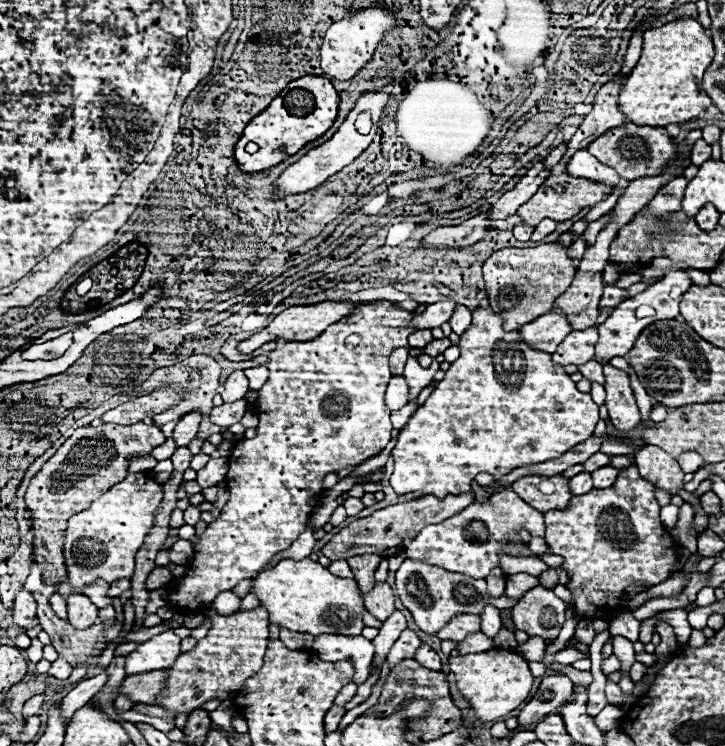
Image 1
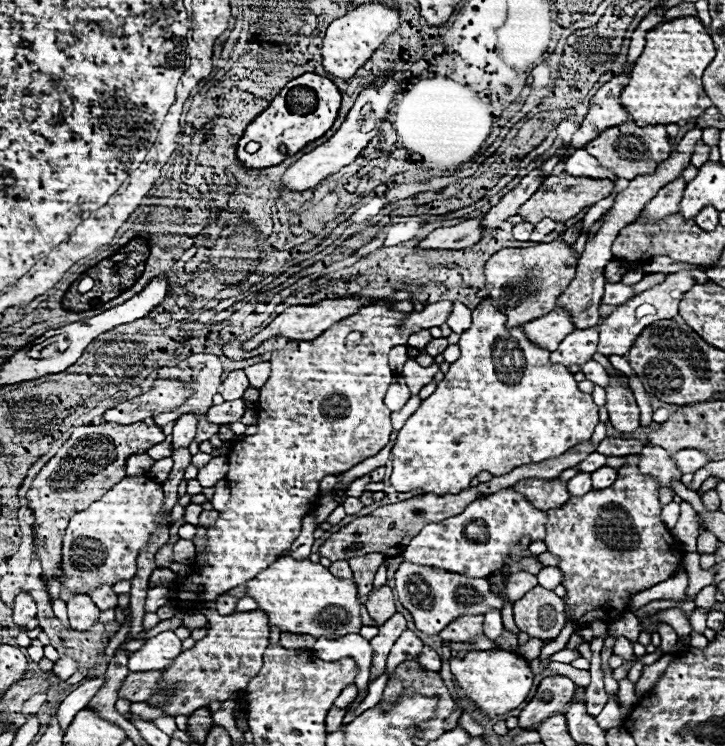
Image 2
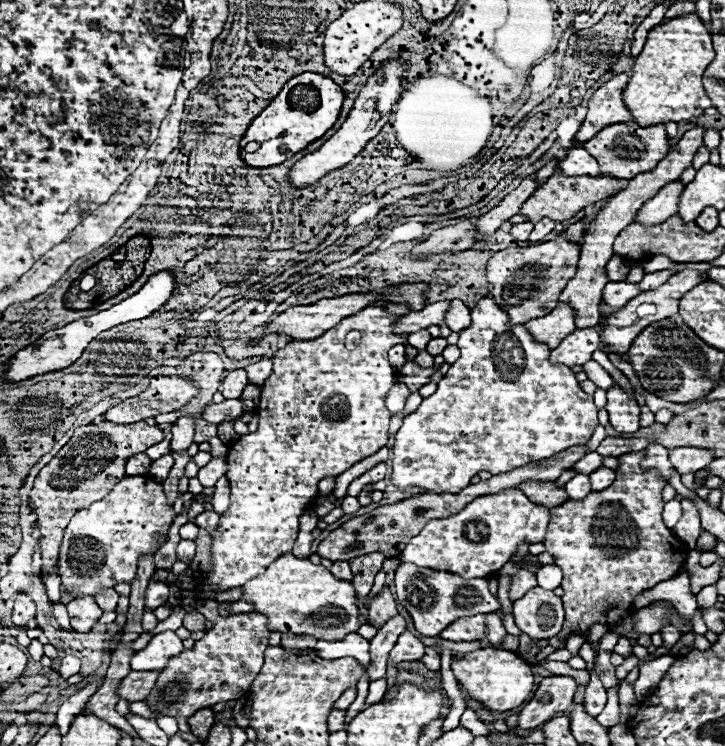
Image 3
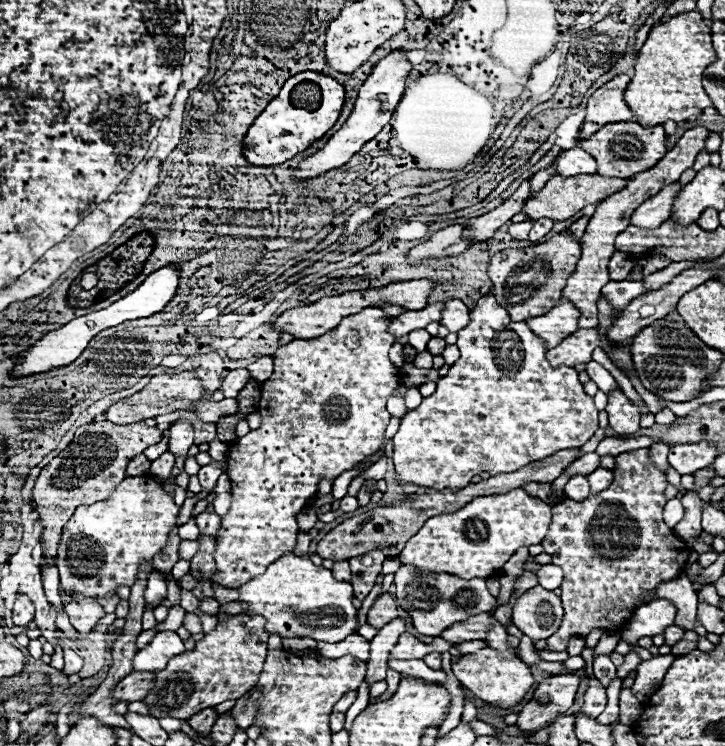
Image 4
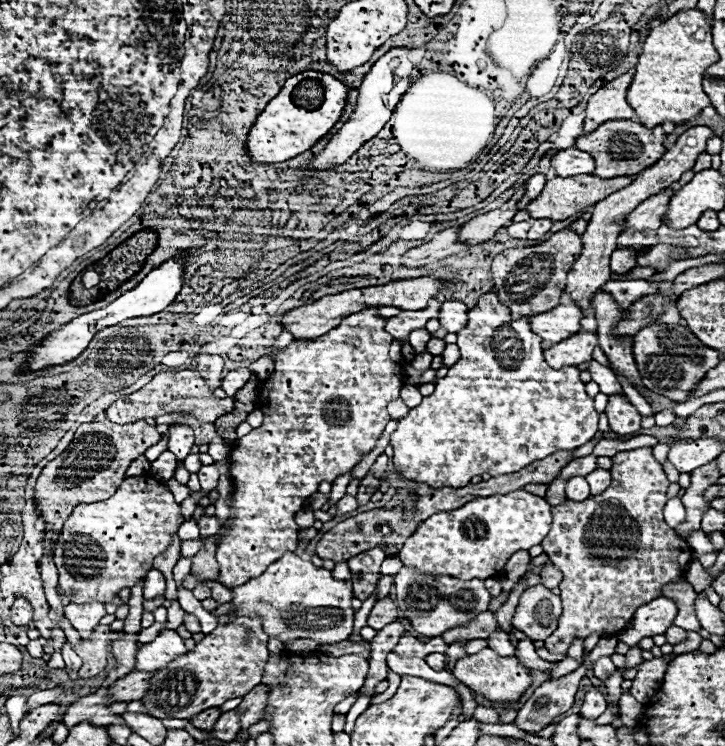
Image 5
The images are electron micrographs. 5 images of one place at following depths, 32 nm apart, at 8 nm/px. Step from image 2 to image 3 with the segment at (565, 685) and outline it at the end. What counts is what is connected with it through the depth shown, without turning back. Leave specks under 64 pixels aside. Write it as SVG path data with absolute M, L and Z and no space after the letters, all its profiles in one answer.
M570 676L544 678L540 682L534 698L518 714L518 728L538 730L550 718L554 718L554 714L570 710L576 688L578 688L578 684Z

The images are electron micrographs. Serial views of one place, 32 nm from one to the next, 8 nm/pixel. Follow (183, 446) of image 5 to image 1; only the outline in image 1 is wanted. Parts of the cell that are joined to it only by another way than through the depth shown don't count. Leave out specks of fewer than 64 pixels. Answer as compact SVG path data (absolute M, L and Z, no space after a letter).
M190 412L190 414L184 414L180 418L180 422L176 424L174 434L172 434L172 438L174 438L174 442L176 442L178 448L180 446L188 446L196 438L200 420L202 420L202 414L200 412Z

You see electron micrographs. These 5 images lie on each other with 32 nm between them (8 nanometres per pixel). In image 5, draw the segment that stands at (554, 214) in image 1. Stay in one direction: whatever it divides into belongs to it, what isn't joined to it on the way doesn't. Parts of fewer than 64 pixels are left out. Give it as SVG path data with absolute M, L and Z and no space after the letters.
M580 174L578 178L558 178L556 176L556 178L552 178L544 186L544 190L540 192L540 196L526 206L526 210L530 212L532 218L566 220L568 216L572 216L572 214L588 208L588 206L598 204L608 194L612 194L612 192L628 186L632 180L634 180L634 176L618 176L618 178L608 178L608 180L602 180L602 178L596 178L596 176L590 176L590 174Z

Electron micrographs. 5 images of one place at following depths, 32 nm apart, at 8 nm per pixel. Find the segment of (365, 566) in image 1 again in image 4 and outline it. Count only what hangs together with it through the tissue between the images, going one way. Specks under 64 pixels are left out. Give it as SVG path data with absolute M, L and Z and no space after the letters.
M372 550L366 552L362 556L354 556L350 558L350 570L352 570L352 586L354 586L354 596L358 600L364 600L370 590L376 584L378 574L382 572L382 562L386 560L386 556L382 554L382 550Z

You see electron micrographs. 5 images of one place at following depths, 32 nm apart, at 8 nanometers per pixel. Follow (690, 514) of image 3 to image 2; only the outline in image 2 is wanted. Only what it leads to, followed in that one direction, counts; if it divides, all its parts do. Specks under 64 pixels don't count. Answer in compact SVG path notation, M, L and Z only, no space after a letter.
M682 502L680 520L672 528L672 532L686 546L686 552L694 552L696 550L696 538L700 534L700 524L698 524L698 512L692 508L692 504Z

